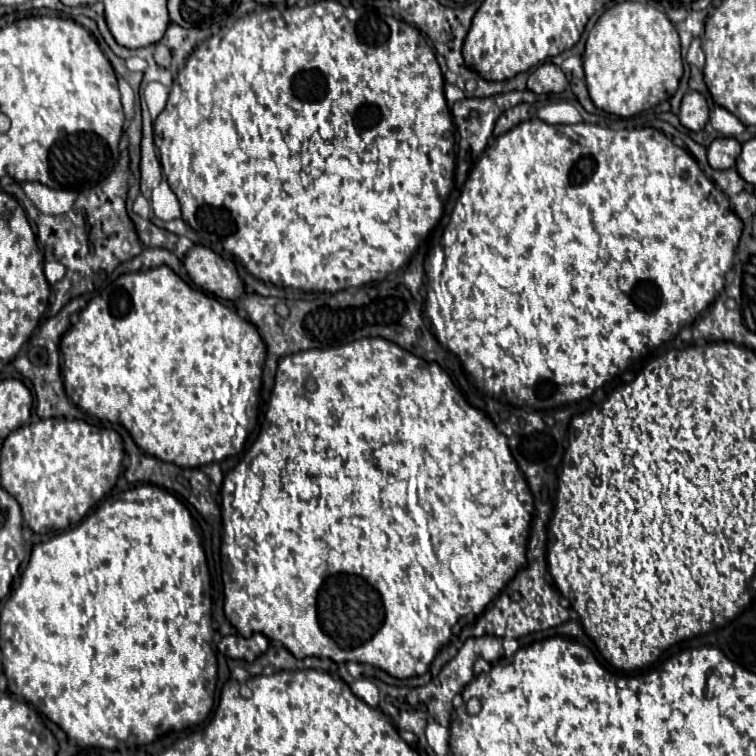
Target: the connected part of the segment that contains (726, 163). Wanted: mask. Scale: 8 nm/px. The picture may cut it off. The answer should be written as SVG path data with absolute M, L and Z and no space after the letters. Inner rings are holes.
M715 138L707 150L711 168L715 170L733 168L739 156L739 150L741 150L741 144L735 138Z

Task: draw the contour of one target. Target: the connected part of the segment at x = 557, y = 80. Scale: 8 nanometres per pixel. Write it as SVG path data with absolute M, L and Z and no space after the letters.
M545 62L539 68L535 68L527 80L527 88L535 94L559 94L563 92L567 86L567 78L563 74L563 70L553 64L553 62Z

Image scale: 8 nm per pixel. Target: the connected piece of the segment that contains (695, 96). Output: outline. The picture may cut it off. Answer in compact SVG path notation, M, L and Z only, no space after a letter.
M693 90L687 92L681 102L679 120L689 130L703 130L709 120L709 106L707 106L705 96L699 92L693 92Z

